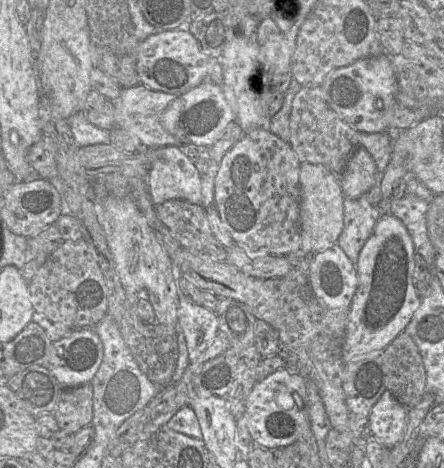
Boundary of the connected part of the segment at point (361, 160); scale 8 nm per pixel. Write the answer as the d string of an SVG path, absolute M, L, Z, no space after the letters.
M359 147L347 162L339 182L345 197L359 198L365 195L377 180L377 168L370 153Z

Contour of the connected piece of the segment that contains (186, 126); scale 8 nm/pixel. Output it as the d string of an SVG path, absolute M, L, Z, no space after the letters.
M209 80L181 95L152 90L139 83L123 87L113 103L116 127L135 135L149 149L165 146L210 148L229 123L235 120L234 110L226 99L222 85Z

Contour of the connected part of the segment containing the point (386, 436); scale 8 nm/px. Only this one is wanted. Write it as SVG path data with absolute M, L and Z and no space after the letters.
M386 390L368 415L371 434L388 448L396 446L403 438L409 409Z

